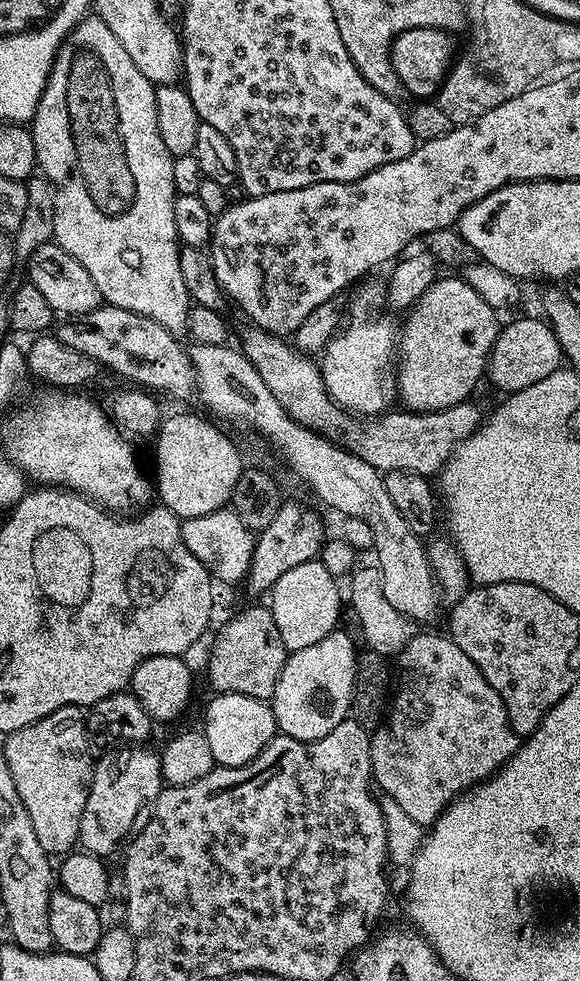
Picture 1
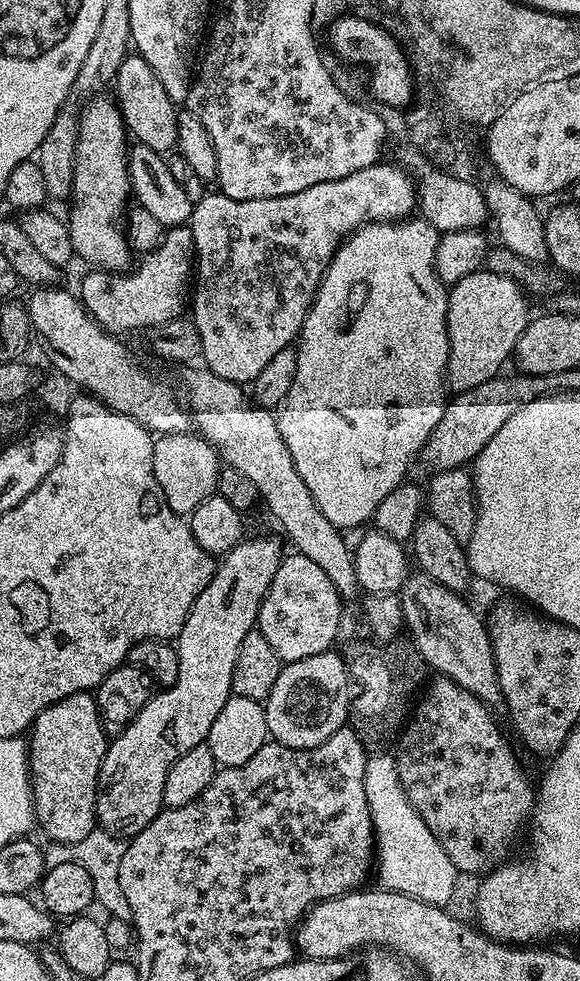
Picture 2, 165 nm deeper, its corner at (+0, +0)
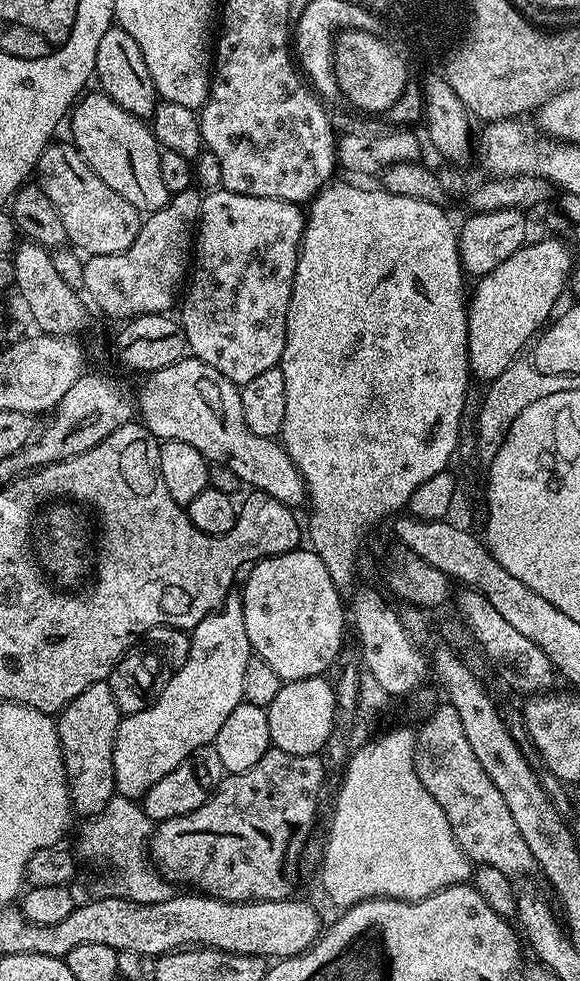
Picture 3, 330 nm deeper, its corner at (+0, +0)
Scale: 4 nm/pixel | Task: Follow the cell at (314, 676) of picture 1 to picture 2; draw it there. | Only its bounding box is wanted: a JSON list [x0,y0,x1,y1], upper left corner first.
[263,650,350,748]

